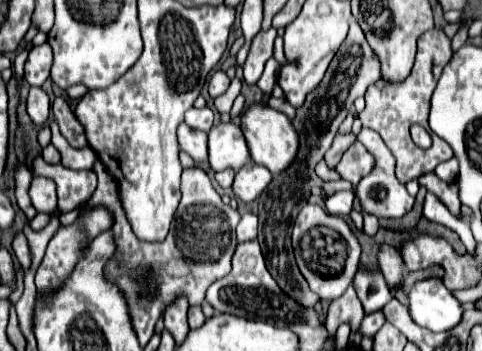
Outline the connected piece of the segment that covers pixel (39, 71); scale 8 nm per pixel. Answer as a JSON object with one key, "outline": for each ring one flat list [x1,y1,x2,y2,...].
{"outline":[[48,43,38,45,30,51,26,67,24,67,24,79,30,85,40,87,48,77,50,77,50,67,52,67,52,49]]}

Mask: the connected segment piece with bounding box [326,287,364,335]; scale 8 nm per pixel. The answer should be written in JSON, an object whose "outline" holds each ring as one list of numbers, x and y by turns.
{"outline":[[352,287,348,289,348,293,344,293,344,297,332,301,332,313,326,319,326,331,328,333,336,333,340,323,350,323,352,331,356,331,364,319,362,313,362,305,358,303,358,297,352,295]]}

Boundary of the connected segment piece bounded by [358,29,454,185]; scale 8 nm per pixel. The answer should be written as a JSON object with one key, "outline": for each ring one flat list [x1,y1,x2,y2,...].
{"outline":[[430,29,418,39,416,63,414,63,414,69,412,69,412,73,408,75,406,81,402,81,400,85,392,85,392,83,386,83,386,81,376,81,366,91,366,107,364,107,362,113,358,113,358,117,360,117,364,127,370,127,370,129,380,133,386,147,396,157,396,177,402,185,406,185,408,181,412,181,420,175,432,173,438,163,448,161,454,155,452,147,444,139,434,137,434,135,432,135,432,139,434,139,432,147,430,149,420,149,410,139,410,129,408,129,412,123,420,123,420,125,428,127,430,97,432,97,436,81,442,73,442,67,450,61,450,57,452,57,450,39,444,35,442,29]]}

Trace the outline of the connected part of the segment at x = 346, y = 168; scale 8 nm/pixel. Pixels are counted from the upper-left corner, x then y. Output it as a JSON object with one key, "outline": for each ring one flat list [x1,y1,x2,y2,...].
{"outline":[[356,141,356,145,352,145,352,149,348,149,348,153,342,155,340,165,336,167,336,173,342,179,348,179,348,181,352,181,352,185,356,185,356,181,360,181,360,177,368,175,372,171,372,167,374,167,372,153,368,153,366,147,360,145,360,141]]}

